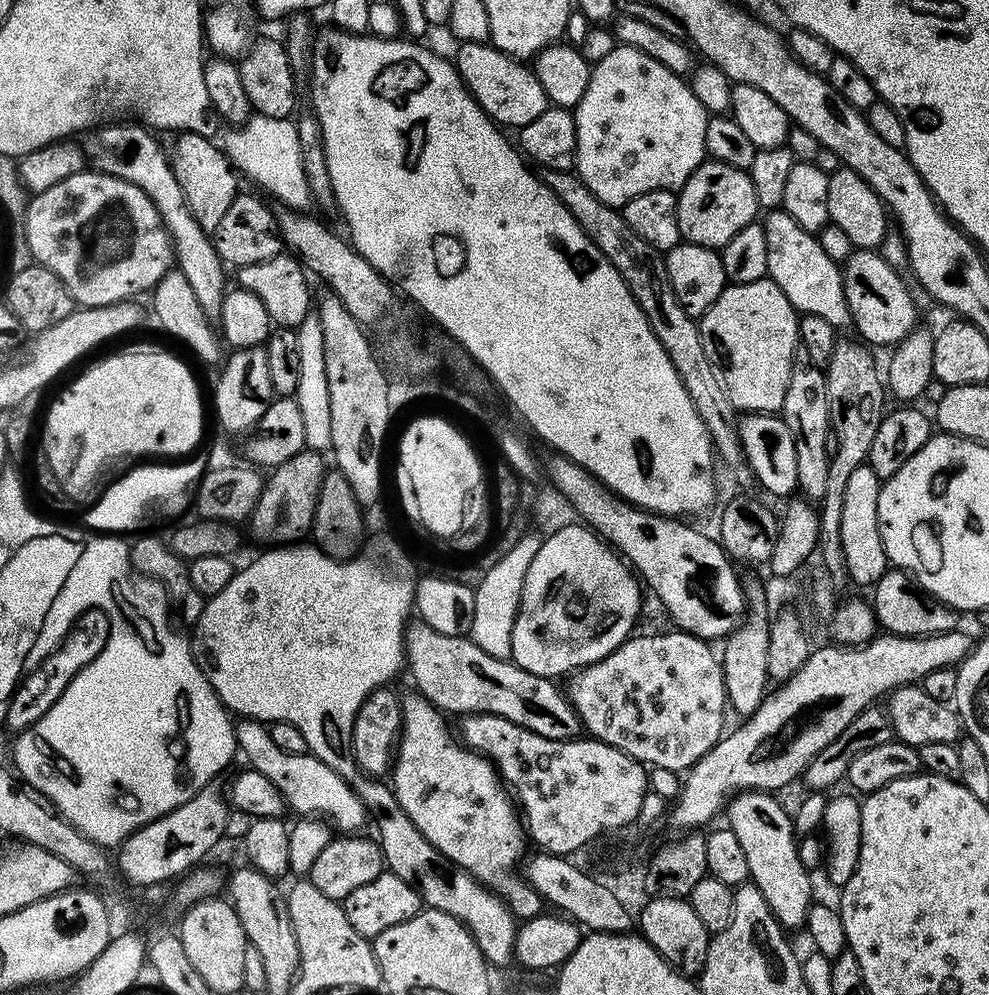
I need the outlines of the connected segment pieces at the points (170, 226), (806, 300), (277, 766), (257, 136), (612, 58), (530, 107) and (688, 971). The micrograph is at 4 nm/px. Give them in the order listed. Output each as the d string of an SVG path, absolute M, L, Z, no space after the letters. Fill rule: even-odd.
M108 122L95 130L89 131L86 152L92 155L95 171L106 176L118 176L120 179L138 186L154 202L164 226L168 230L174 249L174 260L178 270L186 274L190 286L194 290L194 298L198 298L198 306L210 318L220 315L220 307L224 301L226 285L224 271L226 265L216 253L213 237L205 232L202 226L190 214L190 206L186 202L186 194L182 194L182 186L178 186L178 178L174 178L172 161L169 153L155 140L153 133L139 122Z
M772 210L766 216L762 223L766 234L767 279L780 287L797 313L826 318L832 328L847 329L851 325L852 315L844 297L841 265L832 260L830 254L822 250L820 240L813 233L802 230L802 226L798 226L788 212Z
M240 718L234 724L236 746L239 755L249 760L251 771L266 774L282 794L285 805L304 818L326 818L333 829L344 834L356 834L364 824L366 809L364 803L356 797L354 790L330 766L326 766L317 756L305 754L295 756L281 750L270 738L268 728L261 721Z
M259 114L251 115L241 126L233 127L222 141L224 152L231 161L233 167L239 173L244 173L256 180L264 189L268 190L274 197L284 202L284 206L292 210L304 210L308 204L311 205L312 197L307 176L303 168L303 158L300 146L300 138L295 123L291 119L270 118Z
M618 46L592 65L586 94L574 109L576 118L576 162L574 172L603 203L622 206L650 190L679 190L694 174L706 153L706 126L710 113L692 92L687 79L671 72L662 62L637 48Z
M464 42L459 47L454 55L454 63L464 80L464 87L480 103L481 110L497 124L505 129L519 130L534 122L538 114L549 108L546 90L542 90L542 82L538 82L535 71L527 63L507 56L491 42Z
M654 896L645 899L644 909L638 912L638 932L644 937L654 950L667 962L671 968L683 972L689 978L699 977L706 966L706 954L710 943L710 933L702 921L694 906L685 897L670 898L669 896Z

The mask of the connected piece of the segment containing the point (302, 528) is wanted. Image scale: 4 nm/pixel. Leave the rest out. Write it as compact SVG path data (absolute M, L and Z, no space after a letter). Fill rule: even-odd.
M305 450L271 469L272 477L264 480L261 496L250 517L252 532L264 546L288 546L303 541L300 539L311 533L320 483L326 475L323 458L319 451Z

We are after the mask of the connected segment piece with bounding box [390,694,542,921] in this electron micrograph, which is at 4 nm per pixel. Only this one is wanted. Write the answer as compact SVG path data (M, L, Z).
M419 694L404 696L404 726L394 749L394 763L390 769L390 787L398 798L402 810L414 822L414 826L451 864L468 872L479 884L496 893L507 904L512 915L526 921L542 912L542 901L523 875L516 876L516 867L521 867L530 841L518 805L497 772L495 764L487 756L481 756L465 746L448 729L445 713Z

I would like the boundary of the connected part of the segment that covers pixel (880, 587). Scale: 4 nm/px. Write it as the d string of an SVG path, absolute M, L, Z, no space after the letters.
M892 566L871 589L870 603L876 612L876 623L889 636L933 636L943 632L955 632L961 627L961 613L949 604L935 600L930 593L921 590L907 572Z

